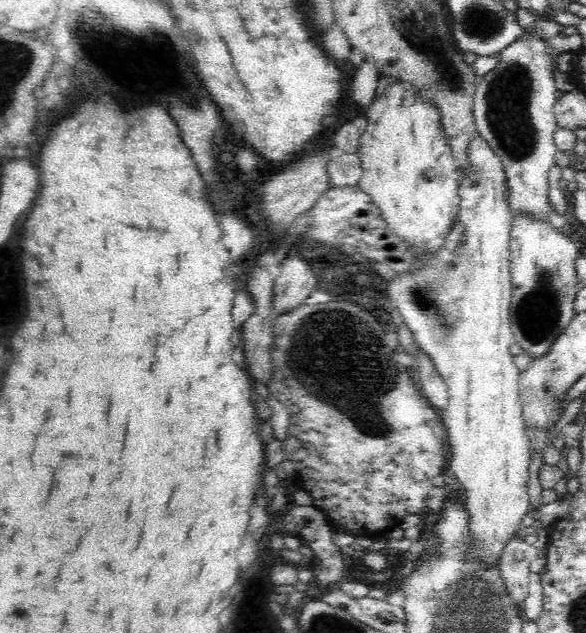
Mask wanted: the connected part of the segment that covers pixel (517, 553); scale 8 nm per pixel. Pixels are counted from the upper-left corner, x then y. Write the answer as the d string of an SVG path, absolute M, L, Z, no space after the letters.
M515 533L505 545L501 556L500 571L511 601L523 611L523 601L529 595L531 563L546 550L538 550Z

